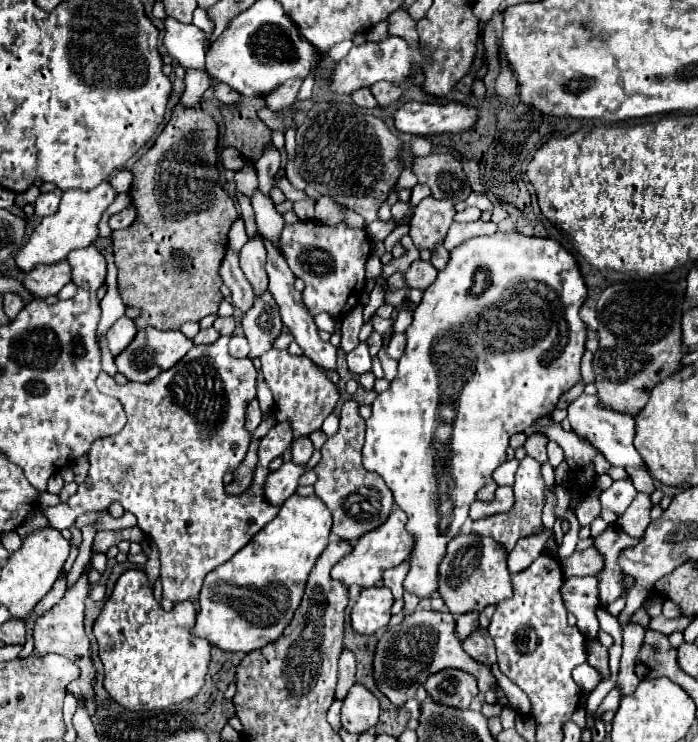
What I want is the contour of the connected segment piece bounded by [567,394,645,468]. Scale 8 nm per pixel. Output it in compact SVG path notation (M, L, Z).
M579 396L569 408L569 422L573 426L573 432L583 438L583 440L589 440L605 458L611 466L637 466L637 468L643 468L643 460L639 456L639 452L635 450L633 446L633 436L635 436L635 416L631 414L621 414L621 412L615 412L611 408L605 408L599 404L597 396Z

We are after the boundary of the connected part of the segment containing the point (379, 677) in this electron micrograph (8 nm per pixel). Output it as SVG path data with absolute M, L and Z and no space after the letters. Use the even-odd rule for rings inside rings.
M415 610L413 614L405 616L399 626L387 626L385 632L377 640L375 656L373 656L373 678L381 694L385 694L393 706L403 706L407 700L415 698L417 688L427 682L427 678L435 672L447 668L463 670L475 676L479 684L479 692L495 690L497 702L507 708L509 700L501 686L497 684L495 676L489 668L475 664L461 648L459 638L455 636L455 618L449 612L433 612L433 610Z

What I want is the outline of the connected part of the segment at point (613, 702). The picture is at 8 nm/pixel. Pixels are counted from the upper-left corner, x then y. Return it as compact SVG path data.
M611 690L597 709L596 720L600 720L607 710L617 710L617 706L619 706L619 690Z

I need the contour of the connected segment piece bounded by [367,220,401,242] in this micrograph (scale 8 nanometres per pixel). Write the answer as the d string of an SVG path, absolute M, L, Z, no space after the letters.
M375 220L375 222L371 222L369 226L367 226L367 234L371 236L371 240L385 240L387 236L389 236L389 232L397 226L397 224L401 224L401 222L393 222L393 220L389 220L389 222L383 222L383 220Z

